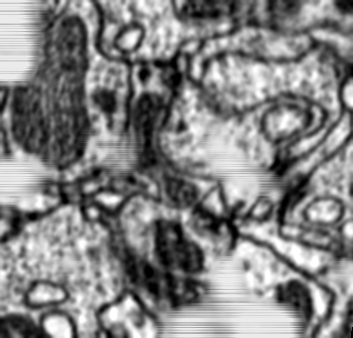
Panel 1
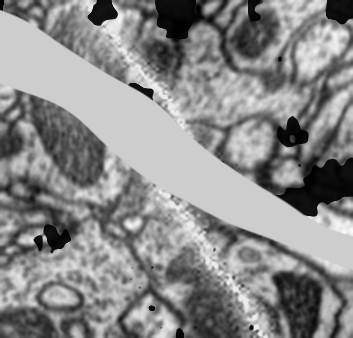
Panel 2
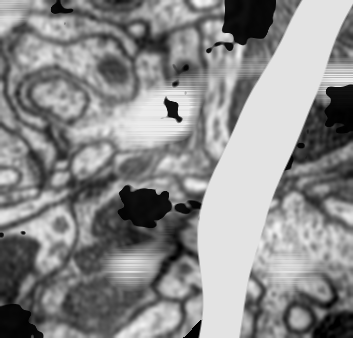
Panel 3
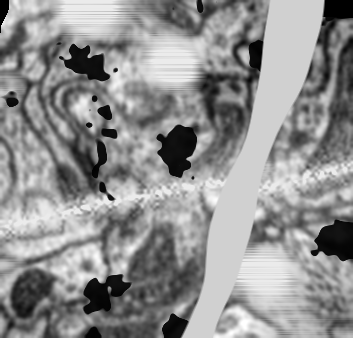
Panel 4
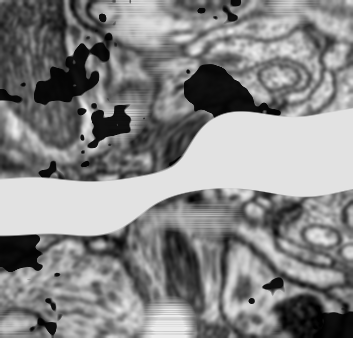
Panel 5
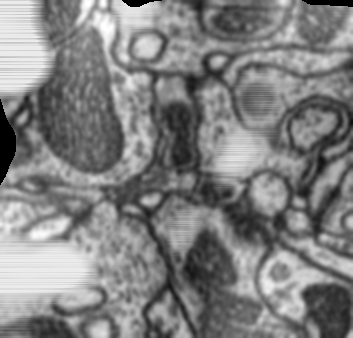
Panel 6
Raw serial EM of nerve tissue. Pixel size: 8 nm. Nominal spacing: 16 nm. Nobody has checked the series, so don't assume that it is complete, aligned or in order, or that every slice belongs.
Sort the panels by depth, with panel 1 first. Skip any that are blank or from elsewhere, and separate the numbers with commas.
1, 4, 5, 3, 6, 2

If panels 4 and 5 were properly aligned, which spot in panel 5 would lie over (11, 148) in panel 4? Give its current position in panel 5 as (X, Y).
(344, 205)

